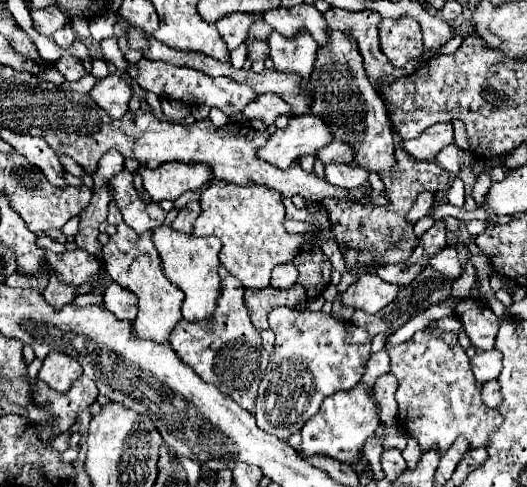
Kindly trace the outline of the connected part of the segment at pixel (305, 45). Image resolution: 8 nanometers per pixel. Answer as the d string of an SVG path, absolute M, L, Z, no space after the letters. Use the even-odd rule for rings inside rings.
M306 30L294 36L292 40L282 38L278 32L270 32L268 46L270 46L270 58L274 62L274 68L278 72L290 72L300 76L302 78L300 88L304 90L310 80L316 50L318 50L318 44L314 42L314 38L310 38Z

